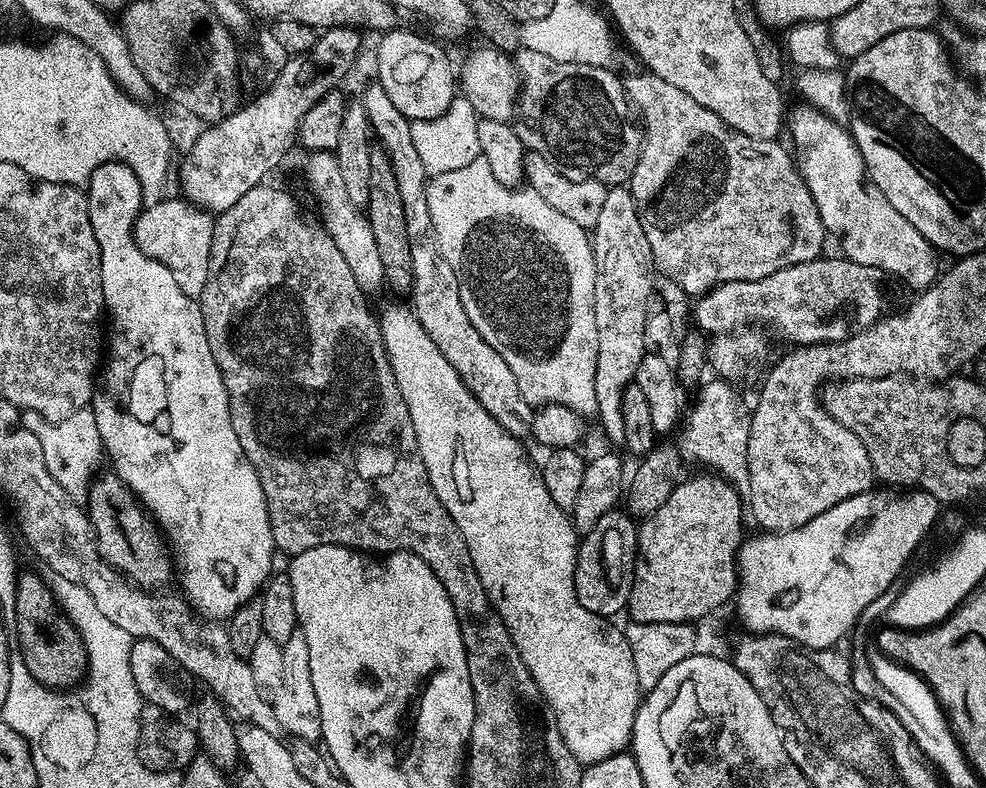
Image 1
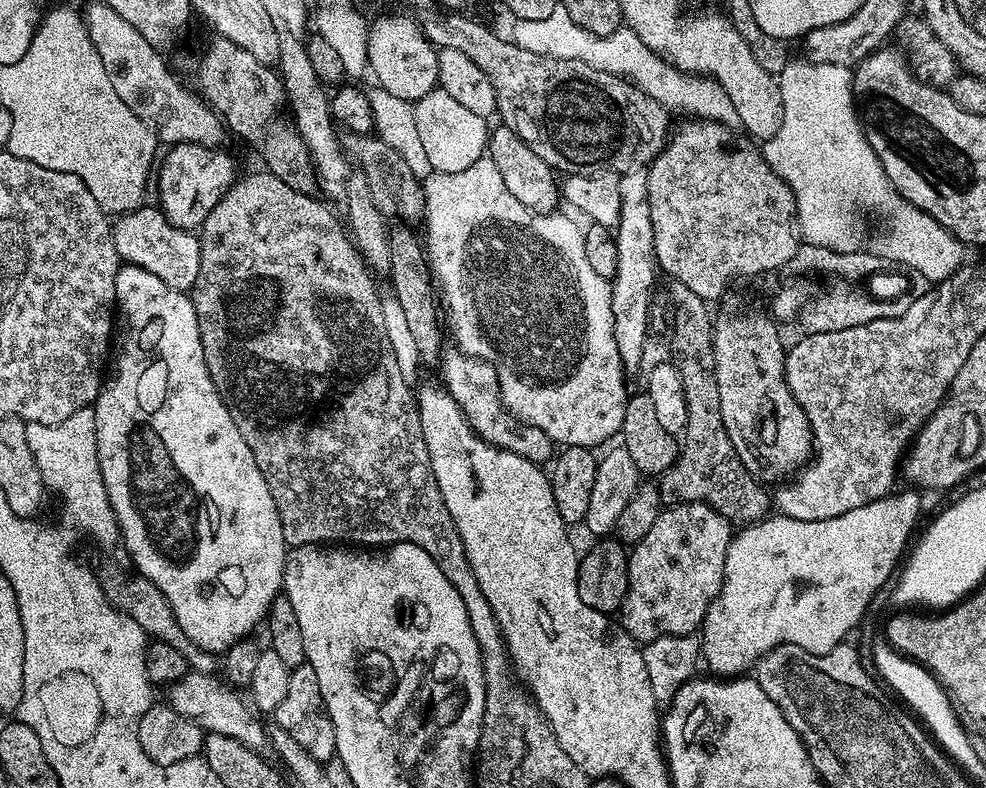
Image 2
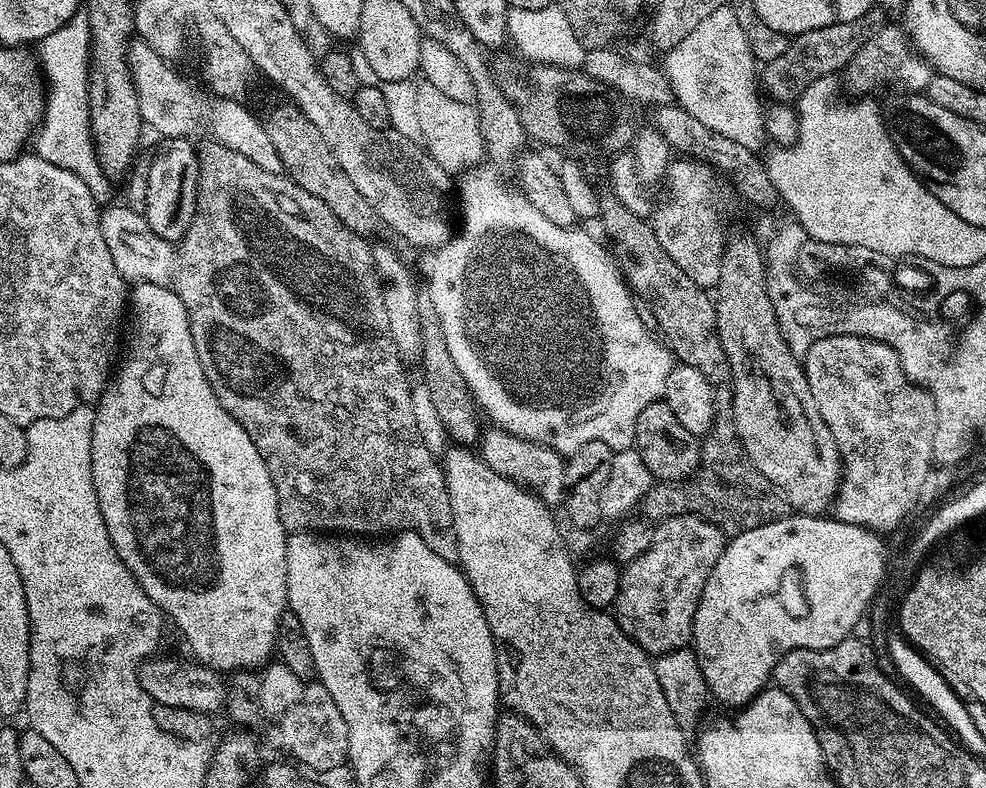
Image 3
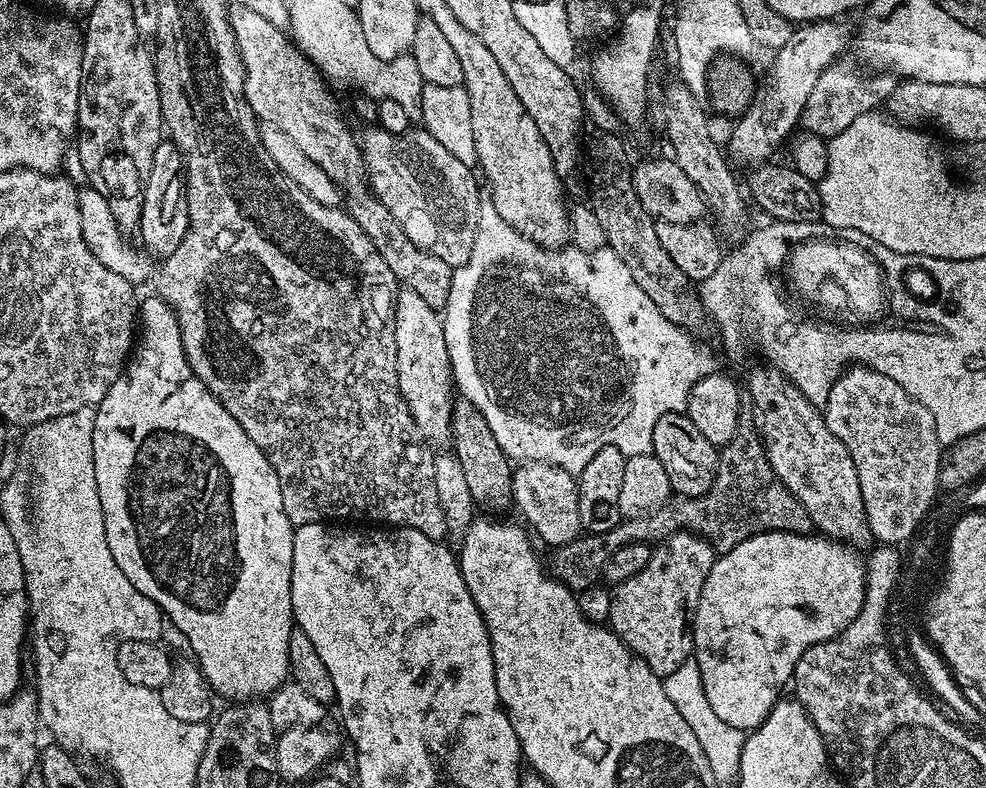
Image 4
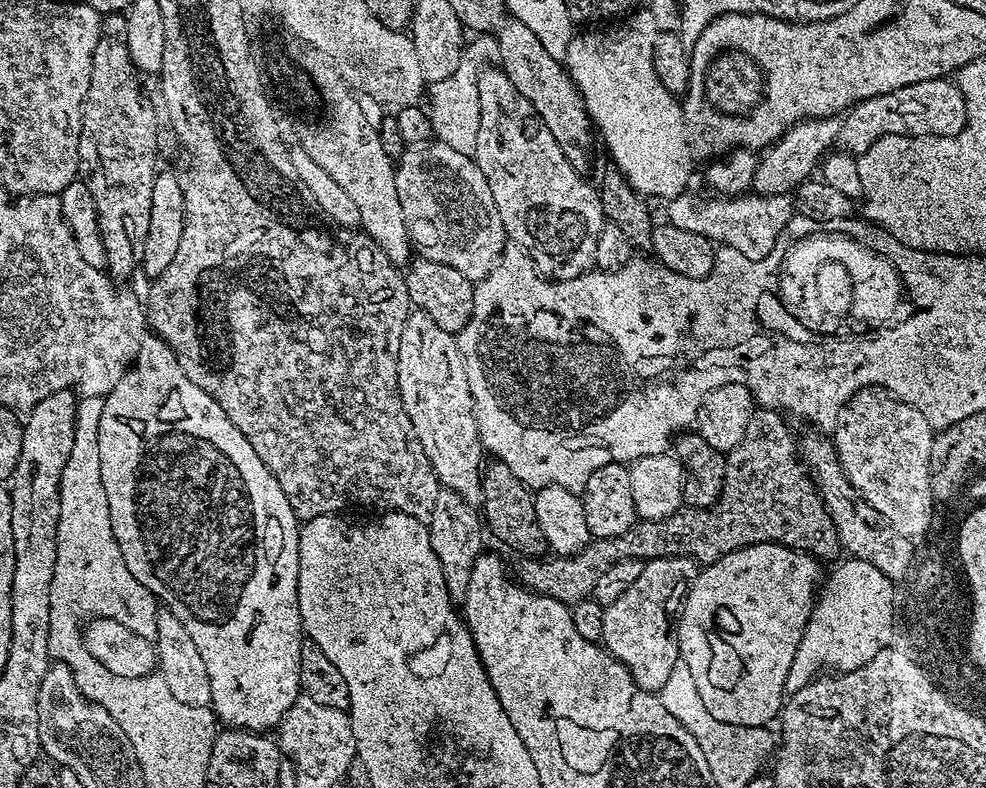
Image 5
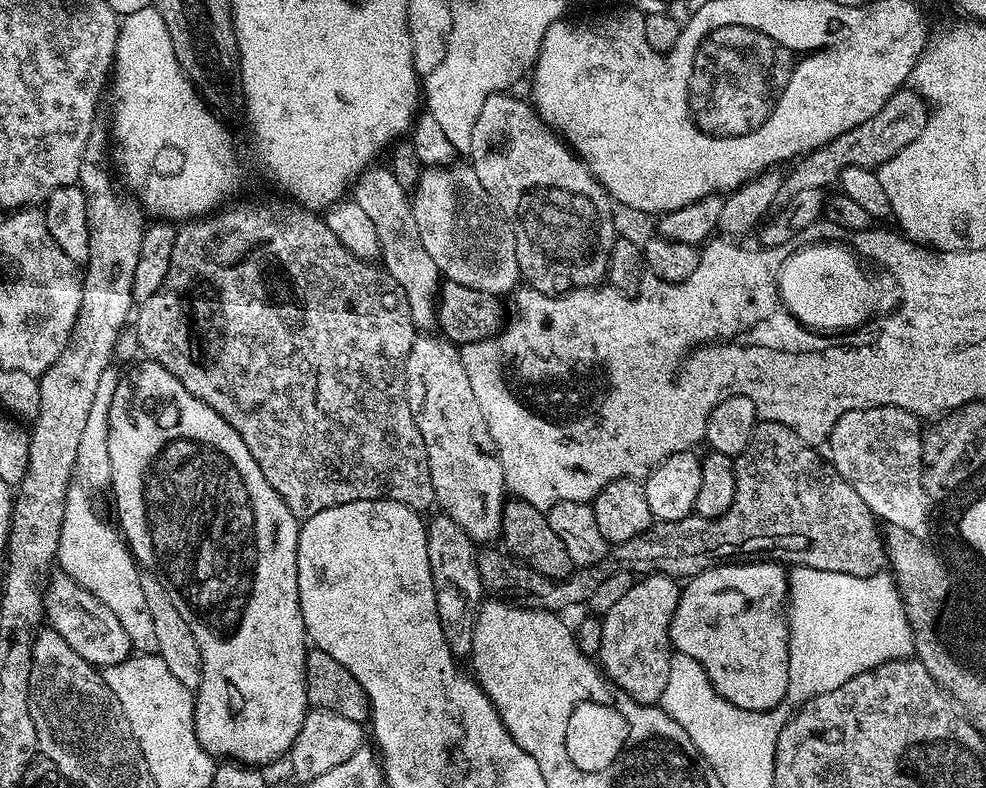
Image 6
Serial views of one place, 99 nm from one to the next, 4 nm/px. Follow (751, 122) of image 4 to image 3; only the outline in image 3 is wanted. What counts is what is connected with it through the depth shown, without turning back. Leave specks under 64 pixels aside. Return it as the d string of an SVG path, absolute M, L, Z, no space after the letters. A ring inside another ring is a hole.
M879 7L871 8L862 18L858 18L854 22L842 22L834 26L822 26L818 30L806 30L806 34L791 37L791 43L779 58L765 63L760 74L760 84L763 91L772 96L770 97L777 103L791 103L800 99L800 95L806 90L806 86L810 86L818 78L830 76L839 73L850 62L850 58L854 58L854 54L858 54L858 50L864 42L870 39L879 28L884 27L886 17L880 13Z

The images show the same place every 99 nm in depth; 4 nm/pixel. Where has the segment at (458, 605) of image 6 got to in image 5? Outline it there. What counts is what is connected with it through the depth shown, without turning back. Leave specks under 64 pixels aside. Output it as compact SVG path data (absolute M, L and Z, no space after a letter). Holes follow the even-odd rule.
M441 487L438 502L434 502L434 510L426 523L430 534L430 546L434 546L434 554L438 554L438 562L442 566L442 578L446 578L446 590L452 595L453 601L463 601L470 586L470 574L474 570L474 562L482 554L481 513L473 505L467 504L458 494Z

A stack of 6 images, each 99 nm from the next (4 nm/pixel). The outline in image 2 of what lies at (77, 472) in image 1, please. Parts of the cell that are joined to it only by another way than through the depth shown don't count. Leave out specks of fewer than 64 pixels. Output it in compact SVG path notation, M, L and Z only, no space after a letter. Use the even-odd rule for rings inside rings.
M95 407L78 410L70 414L66 422L58 422L54 426L25 423L24 429L26 442L30 442L34 462L45 485L60 495L69 518L86 535L93 536L102 547L117 547L120 527L108 501L106 486L102 482L102 470L98 466Z

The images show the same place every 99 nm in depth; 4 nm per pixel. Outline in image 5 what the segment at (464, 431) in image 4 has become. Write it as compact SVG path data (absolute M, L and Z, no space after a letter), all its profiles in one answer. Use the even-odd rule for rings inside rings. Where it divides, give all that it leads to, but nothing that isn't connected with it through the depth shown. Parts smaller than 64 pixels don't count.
M493 459L483 469L483 474L482 520L486 525L487 531L489 528L506 547L520 552L516 554L521 557L543 557L550 547L542 532L542 526L538 524L536 501L533 493L521 480L514 478L514 470L510 470L510 466L506 466L500 460Z

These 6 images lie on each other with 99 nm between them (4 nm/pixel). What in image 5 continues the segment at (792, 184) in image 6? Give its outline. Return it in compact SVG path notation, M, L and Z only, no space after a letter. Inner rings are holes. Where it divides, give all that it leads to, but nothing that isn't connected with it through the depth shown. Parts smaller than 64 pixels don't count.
M937 78L915 80L890 94L862 100L851 109L848 118L848 124L846 120L846 126L840 129L839 143L849 153L864 154L883 136L956 136L968 121L968 111L964 96L955 83L948 78Z

